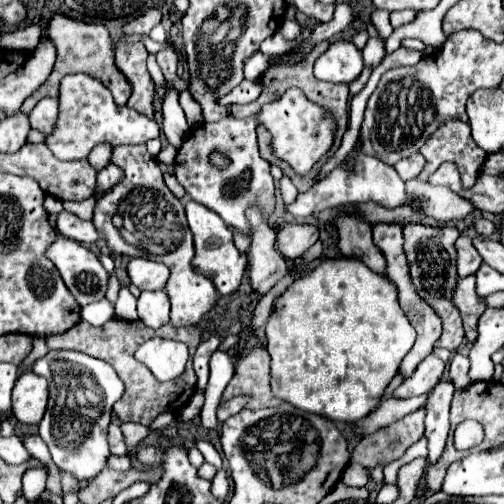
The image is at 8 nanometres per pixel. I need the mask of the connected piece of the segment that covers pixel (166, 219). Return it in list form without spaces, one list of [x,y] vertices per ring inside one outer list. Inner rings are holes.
[[[120,146],[114,152],[114,162],[124,170],[124,180],[114,190],[96,200],[94,224],[106,236],[106,244],[114,254],[140,256],[166,264],[172,274],[166,292],[172,302],[170,322],[174,326],[194,326],[204,314],[218,304],[216,286],[192,268],[194,244],[192,232],[186,224],[182,202],[166,188],[160,164],[146,146]]]

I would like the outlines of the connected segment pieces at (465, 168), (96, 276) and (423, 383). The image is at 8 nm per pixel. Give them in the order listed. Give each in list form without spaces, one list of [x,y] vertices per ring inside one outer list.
[[[448,120],[436,134],[420,148],[426,158],[426,166],[419,175],[420,180],[427,182],[428,176],[436,172],[442,162],[454,162],[459,168],[464,188],[472,188],[479,175],[479,169],[488,156],[472,140],[468,123],[460,120]]]
[[[56,234],[46,248],[48,260],[58,268],[66,288],[72,292],[80,306],[104,298],[108,286],[108,272],[98,262],[96,254],[80,246],[76,240]]]
[[[430,354],[424,362],[420,362],[416,366],[412,376],[408,376],[394,390],[394,396],[396,398],[412,398],[412,396],[426,394],[426,392],[430,392],[436,386],[436,382],[440,380],[442,374],[444,374],[444,362],[440,358],[436,358],[434,354]]]

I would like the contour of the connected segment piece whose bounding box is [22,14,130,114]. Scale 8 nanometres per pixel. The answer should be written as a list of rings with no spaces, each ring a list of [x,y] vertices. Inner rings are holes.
[[[54,14],[52,20],[50,20],[50,32],[48,34],[50,34],[50,40],[58,48],[58,58],[56,58],[54,70],[48,76],[48,80],[28,98],[28,102],[22,104],[22,112],[24,114],[28,114],[36,106],[36,102],[42,100],[44,96],[56,98],[58,96],[58,84],[60,84],[60,80],[66,74],[76,74],[76,72],[84,72],[88,76],[94,76],[94,78],[102,80],[110,88],[110,92],[114,96],[114,102],[118,106],[124,106],[126,104],[126,100],[130,96],[130,84],[124,78],[124,74],[118,72],[118,68],[116,68],[113,44],[106,26],[102,26],[102,24],[86,24],[86,22],[78,22],[78,20],[66,18],[62,14]]]

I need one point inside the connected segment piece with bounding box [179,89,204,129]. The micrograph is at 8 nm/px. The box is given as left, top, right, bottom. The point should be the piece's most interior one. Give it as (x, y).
(192, 110)

